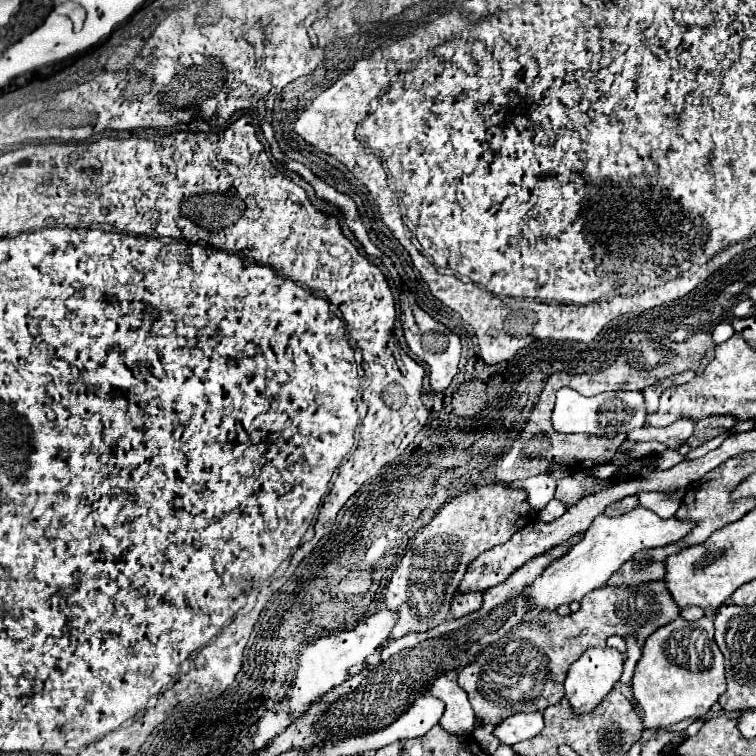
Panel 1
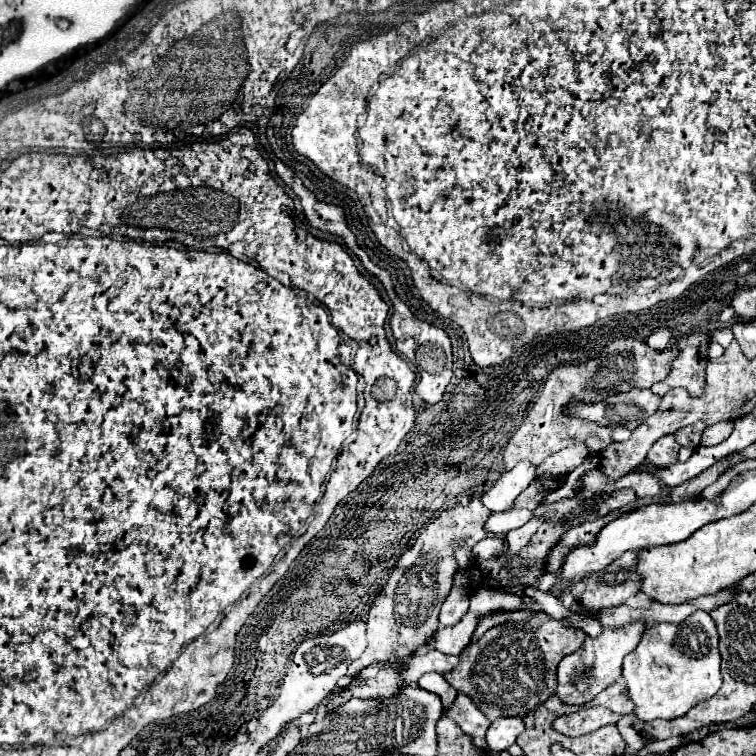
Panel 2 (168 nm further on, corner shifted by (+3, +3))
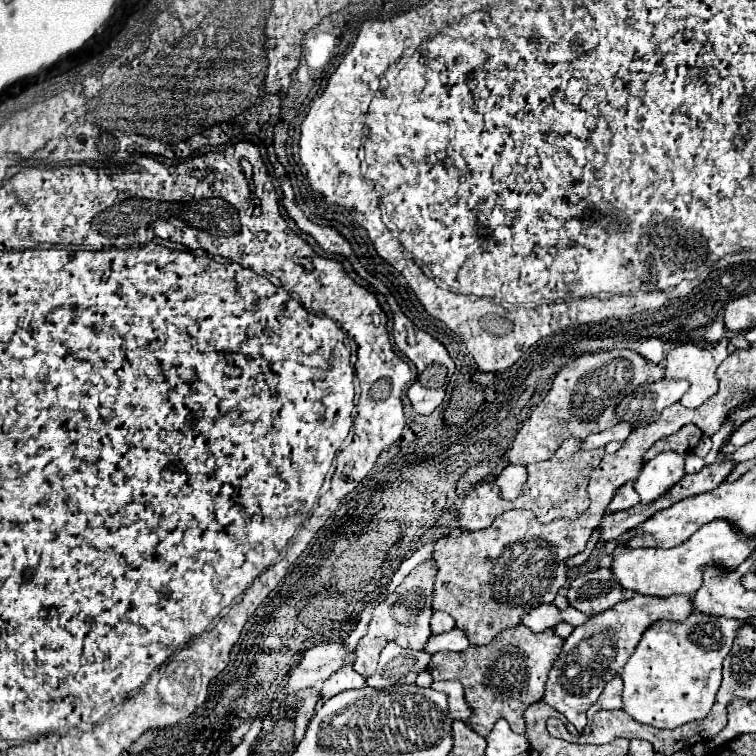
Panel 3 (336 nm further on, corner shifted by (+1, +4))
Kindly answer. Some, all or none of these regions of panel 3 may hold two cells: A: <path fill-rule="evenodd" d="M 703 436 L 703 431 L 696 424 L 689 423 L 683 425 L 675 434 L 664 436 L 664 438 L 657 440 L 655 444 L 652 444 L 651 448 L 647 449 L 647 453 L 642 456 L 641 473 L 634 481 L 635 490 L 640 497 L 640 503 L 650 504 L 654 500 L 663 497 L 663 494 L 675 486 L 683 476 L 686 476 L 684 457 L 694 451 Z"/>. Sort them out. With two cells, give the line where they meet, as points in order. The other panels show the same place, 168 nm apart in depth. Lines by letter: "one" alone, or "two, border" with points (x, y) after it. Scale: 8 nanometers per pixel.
A: two, border (683, 457), (675, 451), (667, 450), (661, 451), (643, 463)

